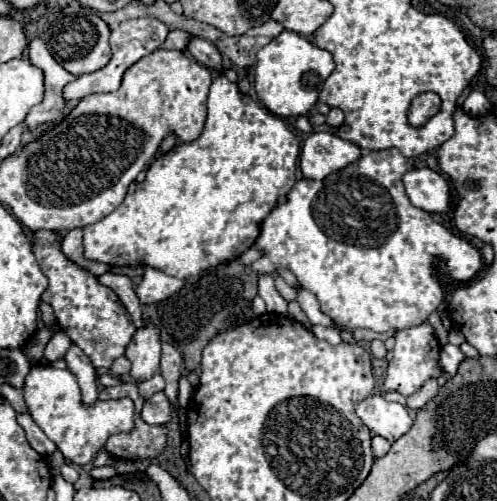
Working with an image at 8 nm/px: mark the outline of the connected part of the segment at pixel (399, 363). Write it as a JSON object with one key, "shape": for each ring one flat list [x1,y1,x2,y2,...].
{"shape":[[429,322,415,326,415,328,395,332,395,340,397,342,393,348,393,360,387,366,387,376,383,382,385,390,397,390,403,396,411,396,411,394,419,392,427,380,447,376,447,372,439,364,441,346,439,346,439,340,435,336,435,328]]}

